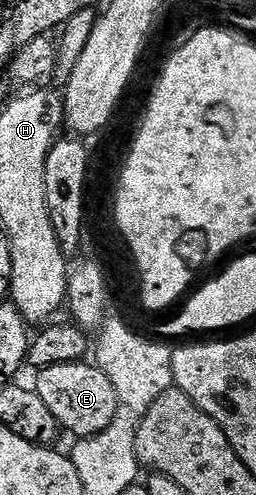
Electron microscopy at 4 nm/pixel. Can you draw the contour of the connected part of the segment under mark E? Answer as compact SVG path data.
M81 360L64 362L43 368L38 374L36 392L48 409L52 411L59 426L70 433L75 433L75 438L97 437L110 428L116 418L118 409L118 393L112 379L104 370L99 369L94 363L83 363Z

